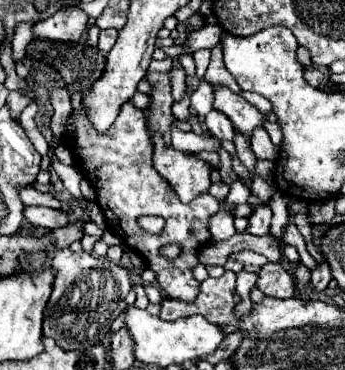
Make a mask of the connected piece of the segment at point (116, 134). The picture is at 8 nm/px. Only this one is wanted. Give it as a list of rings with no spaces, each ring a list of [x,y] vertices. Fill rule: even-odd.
[[[131,102],[123,104],[107,134],[97,134],[93,130],[83,108],[79,112],[71,112],[67,126],[67,144],[75,156],[73,166],[93,184],[97,192],[97,204],[105,214],[109,230],[121,236],[121,240],[145,260],[147,268],[155,272],[157,284],[167,298],[193,302],[199,294],[199,282],[193,278],[193,268],[199,264],[201,248],[211,242],[209,220],[219,210],[219,200],[215,200],[211,194],[201,194],[193,202],[181,204],[171,186],[153,168],[153,146],[145,128],[145,112],[135,108]],[[137,216],[161,216],[165,220],[161,236],[143,232],[135,222]],[[167,244],[177,244],[181,254],[177,258],[161,256],[159,250]]]

